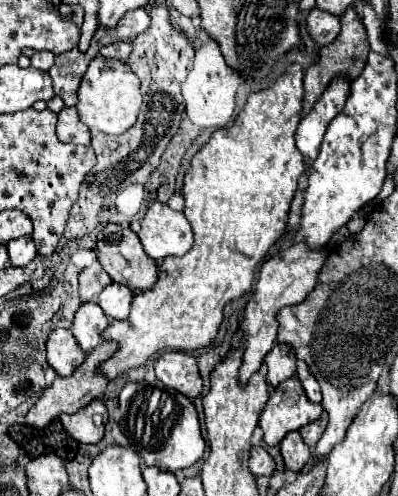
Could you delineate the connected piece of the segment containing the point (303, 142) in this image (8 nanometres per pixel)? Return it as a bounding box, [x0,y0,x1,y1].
[296,77,350,167]

